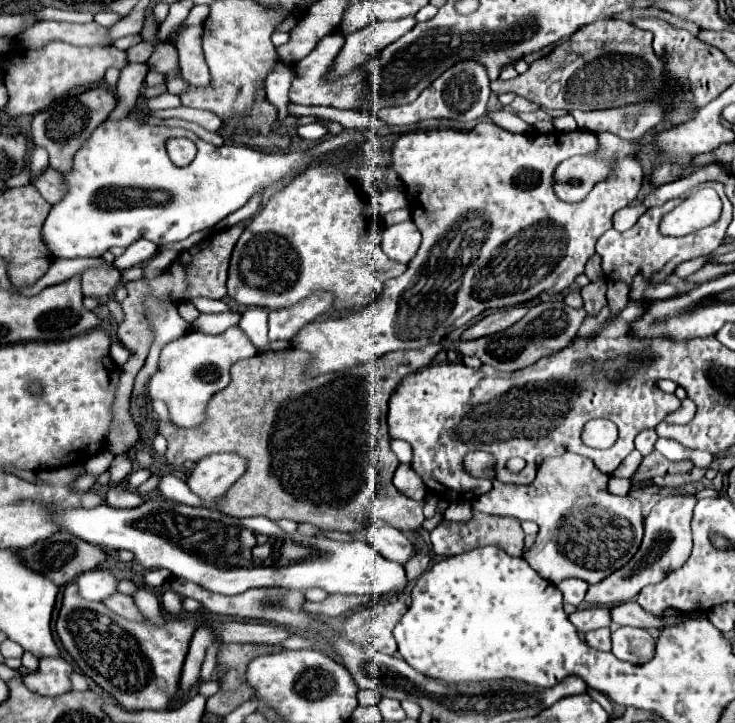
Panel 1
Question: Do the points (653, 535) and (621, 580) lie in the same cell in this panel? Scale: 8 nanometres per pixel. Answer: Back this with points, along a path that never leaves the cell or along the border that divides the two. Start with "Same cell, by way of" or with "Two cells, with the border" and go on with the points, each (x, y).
Same cell, by way of (625, 573), (616, 577)

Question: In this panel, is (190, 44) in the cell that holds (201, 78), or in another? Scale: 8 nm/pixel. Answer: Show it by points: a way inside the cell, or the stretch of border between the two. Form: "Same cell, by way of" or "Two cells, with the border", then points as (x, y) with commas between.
Same cell, by way of (192, 61)

